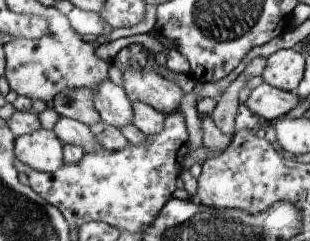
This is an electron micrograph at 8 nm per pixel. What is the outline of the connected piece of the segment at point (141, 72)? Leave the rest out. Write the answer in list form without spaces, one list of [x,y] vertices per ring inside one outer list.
[[[150,66],[140,69],[130,69],[123,72],[124,88],[132,103],[140,102],[154,109],[161,110],[165,115],[170,115],[180,108],[180,102],[186,95],[184,91],[174,82],[152,70]]]

